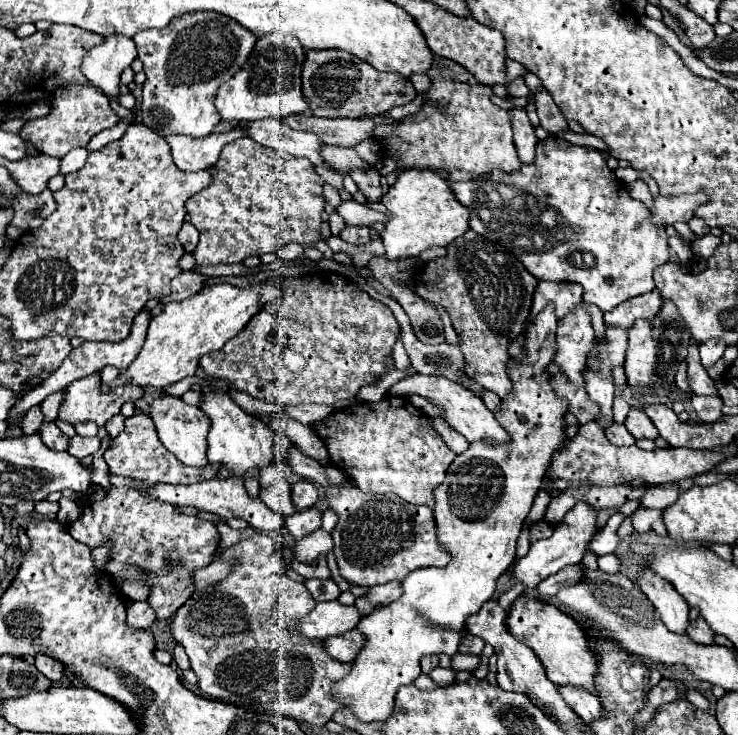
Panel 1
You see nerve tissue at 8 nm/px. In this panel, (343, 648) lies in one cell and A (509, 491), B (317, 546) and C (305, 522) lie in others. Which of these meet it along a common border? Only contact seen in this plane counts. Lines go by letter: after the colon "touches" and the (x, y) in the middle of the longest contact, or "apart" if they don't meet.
A: touches (362, 646)
B: apart
C: apart

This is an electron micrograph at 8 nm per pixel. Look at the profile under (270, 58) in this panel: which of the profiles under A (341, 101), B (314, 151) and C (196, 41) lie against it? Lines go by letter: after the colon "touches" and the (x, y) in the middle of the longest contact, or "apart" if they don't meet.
A: touches (301, 83)
B: touches (263, 119)
C: touches (229, 79)

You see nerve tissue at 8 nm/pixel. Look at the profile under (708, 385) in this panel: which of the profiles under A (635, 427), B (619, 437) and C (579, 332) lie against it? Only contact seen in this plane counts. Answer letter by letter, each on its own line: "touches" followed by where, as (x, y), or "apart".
A: apart
B: apart
C: apart

